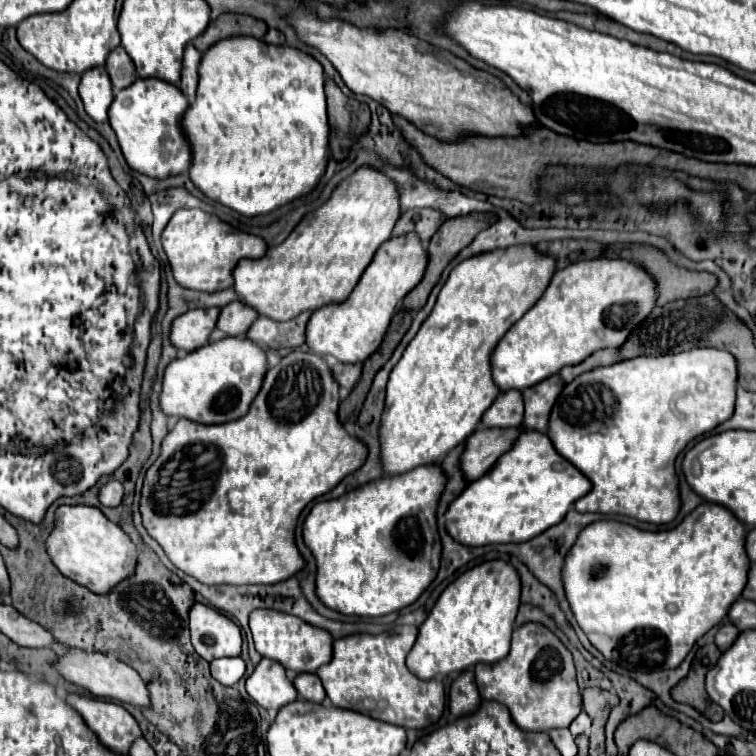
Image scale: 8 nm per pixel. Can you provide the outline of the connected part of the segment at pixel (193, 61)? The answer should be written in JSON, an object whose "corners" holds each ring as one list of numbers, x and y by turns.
{"corners":[[188,44,184,58,182,58,182,78,178,82,178,88,188,96,190,102,194,102,194,96,196,96,200,58,202,58,202,54,192,44]]}

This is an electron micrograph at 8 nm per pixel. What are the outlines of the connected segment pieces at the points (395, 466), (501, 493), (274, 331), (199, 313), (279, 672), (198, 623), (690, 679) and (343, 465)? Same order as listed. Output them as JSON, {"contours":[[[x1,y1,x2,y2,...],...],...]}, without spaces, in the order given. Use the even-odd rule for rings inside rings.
{"contours":[[[530,244,482,252,470,260,460,262,450,272,446,284,440,290,434,310,424,320,412,342,406,346,388,380,386,408,380,422,384,476,396,476,422,464,434,464,476,430,482,414,500,394,500,388,492,378,490,356,508,328,518,318,522,318,528,308,544,294,554,272,556,258,538,252]],[[522,432,512,450,450,504,446,528,456,542,466,546,530,540,558,524,568,508,586,496,590,488,590,480,554,450,546,434]],[[302,312,302,316,296,316,288,322,274,322,266,316,258,316,246,336,266,348,300,348,306,342,304,332,308,318,310,312]],[[196,308,178,316,172,324,172,334,170,334,172,344,188,352,204,346,212,330,216,328,218,316,220,316,220,308,208,308,208,310]],[[262,658,254,672,246,680,248,694,262,706,262,708,282,708,296,700,296,688,286,678,286,670,274,660]],[[194,604,190,610,192,646,204,660,222,656,240,656,242,634,240,628,218,610]],[[696,664,694,666,694,672,690,670,688,676,684,680,680,680,672,688,672,698,676,702,684,702,684,704,696,706,706,718,710,718,712,722,718,722,718,720,722,720,724,712,720,710,718,704,714,704,708,698,706,688,704,688,704,674,706,674,706,668,700,666,700,664]],[[294,350,288,356,284,356,274,368,268,370,262,390,258,392,258,396,254,398,254,402,250,404,250,410,246,416,242,416,240,420,234,422,226,422,226,424,214,424,214,426,206,426,206,424,198,424,186,418,180,418,178,424,174,426,172,432,168,432,168,436,162,442,162,452,158,456,158,460,150,466,150,470,146,472,144,478,144,486,142,486,142,500,140,500,140,512,142,512,142,522,148,530,148,534,160,542,160,546,164,548,164,552,168,554,168,558,172,560,172,564,180,570,184,570,186,574,194,576,196,580,200,580,202,584,276,584,282,580,292,578,298,570,302,570,306,566,304,558,300,556,298,548,296,548,296,522,300,518,300,512,306,508,308,502,312,502,314,498,330,492,344,476,352,474,354,470,358,470,364,460,366,460,366,444,354,436,350,436,344,426,338,420,338,404,340,404,340,396,338,396,338,382,334,380,330,366,326,362,326,358,316,356,314,352,300,352]]]}

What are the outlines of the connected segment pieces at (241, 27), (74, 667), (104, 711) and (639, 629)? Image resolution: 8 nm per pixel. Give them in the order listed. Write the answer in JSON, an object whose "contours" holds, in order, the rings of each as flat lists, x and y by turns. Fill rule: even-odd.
{"contours":[[[222,14,216,20,212,20,206,28,206,32,198,38,194,38,194,46,200,52,206,52,214,42,222,40,222,38,230,38,230,36,256,36,262,38,266,34,268,26,266,22,246,16,246,14]],[[74,648,64,658,58,658,56,668,62,676,66,676,66,680,86,688,94,696,112,698,112,700,132,704,132,706,140,706,140,708,150,706,150,694,148,694,148,688,146,688,144,680,138,676,138,672,134,668,130,668,128,664,124,664,118,658,112,658,112,656,106,656,106,654,100,654,100,652]],[[68,694,66,702,84,718,100,742,114,752,128,754,130,744,142,736,138,722,116,702,94,700,80,694]],[[710,502,700,504,676,528,672,528,672,530,660,530,660,532,646,532,646,530,634,528,634,526,624,524,624,522,616,522,616,520,598,520,598,522,586,526,580,532,576,544,572,546,570,554,566,556,566,564,564,564,564,588,566,588,566,596,568,596,568,602,570,602,570,608,572,608,574,616,576,616,576,620,578,620,580,628,590,638,590,642,604,654,604,658,616,662,618,666,630,668,630,670,638,670,638,672,676,668,686,658,686,654,690,652,690,648,694,646,694,642,700,636,704,636,710,628,714,628,716,624,720,624,722,618,728,614,730,606,740,598,742,588,746,586,746,568,750,568,750,560,746,556,746,548,742,548,742,540,746,540,746,528,744,528,744,524,728,508,722,508,722,506,710,504]]]}

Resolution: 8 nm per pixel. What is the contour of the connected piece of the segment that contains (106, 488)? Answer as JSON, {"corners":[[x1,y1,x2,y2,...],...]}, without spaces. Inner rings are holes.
{"corners":[[108,482,100,488,100,502,104,506,120,506,124,498,124,486,120,482]]}

